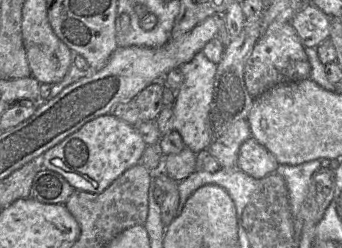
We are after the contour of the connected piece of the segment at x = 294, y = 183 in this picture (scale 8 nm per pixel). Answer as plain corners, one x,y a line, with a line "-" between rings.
312,160
299,165
279,164
276,169
276,172
286,181
290,210
294,220
300,213
312,176
320,167
320,160

